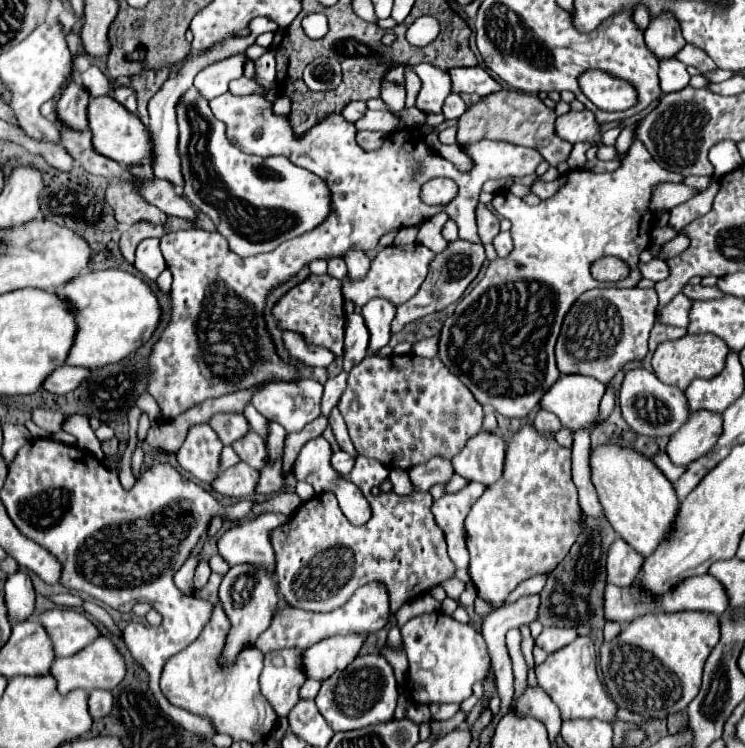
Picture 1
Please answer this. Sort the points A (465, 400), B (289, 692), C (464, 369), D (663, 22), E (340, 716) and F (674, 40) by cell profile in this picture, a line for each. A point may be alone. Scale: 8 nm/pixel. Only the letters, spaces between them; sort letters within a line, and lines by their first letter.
A
B
C
D F
E

